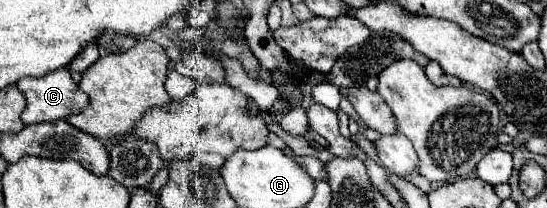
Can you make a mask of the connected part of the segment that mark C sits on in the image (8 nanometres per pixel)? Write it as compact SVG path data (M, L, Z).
M67 69L49 71L49 75L41 75L41 77L19 79L17 89L23 93L23 97L27 101L27 107L21 113L21 119L23 119L25 125L67 119L69 115L83 111L89 105L89 97L77 87L77 83L71 79L71 73Z

